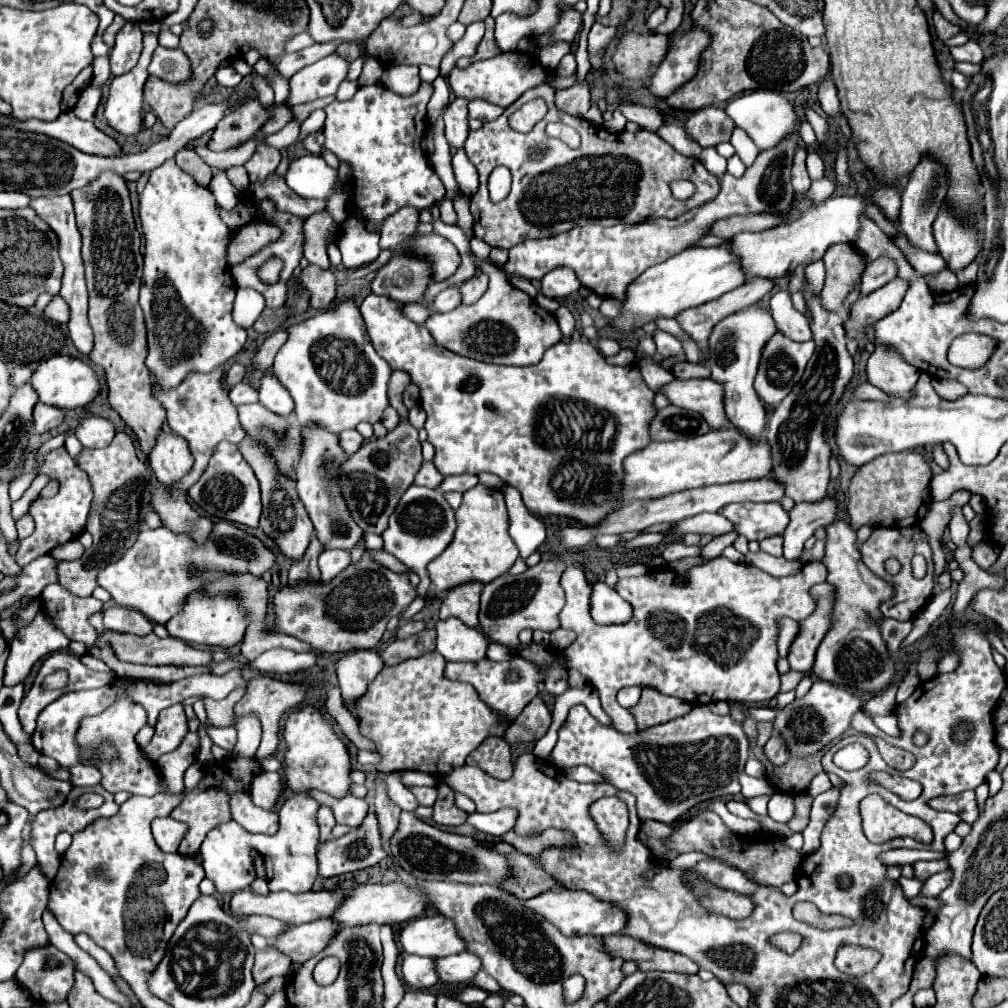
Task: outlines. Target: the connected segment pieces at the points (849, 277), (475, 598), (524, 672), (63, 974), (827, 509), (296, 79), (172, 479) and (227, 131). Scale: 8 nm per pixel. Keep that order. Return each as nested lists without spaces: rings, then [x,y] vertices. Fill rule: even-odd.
[[[834,245],[822,261],[826,265],[826,283],[820,303],[824,309],[840,311],[846,295],[852,289],[852,281],[860,281],[866,267],[866,257],[852,245]]]
[[[468,583],[458,589],[450,589],[442,597],[440,619],[456,617],[468,627],[478,627],[478,611],[480,611],[480,583]]]
[[[518,655],[512,661],[504,661],[504,663],[496,663],[496,661],[490,661],[490,659],[484,659],[484,661],[478,661],[478,663],[446,663],[444,675],[452,681],[470,683],[478,691],[478,697],[504,721],[514,721],[522,713],[522,709],[534,699],[534,695],[536,695],[534,691],[536,691],[538,681],[542,681],[538,667],[530,665],[528,661],[524,661]],[[510,669],[518,671],[516,681],[508,679]]]
[[[52,943],[32,947],[24,953],[24,961],[16,971],[16,979],[30,991],[32,999],[42,1003],[66,1001],[74,987],[76,963]]]
[[[824,497],[816,503],[796,503],[790,511],[790,523],[784,531],[784,557],[794,561],[804,551],[804,543],[814,535],[818,527],[826,527],[836,521],[838,505],[834,499]]]
[[[332,53],[304,69],[290,79],[290,97],[286,105],[294,107],[306,101],[314,101],[326,95],[336,95],[338,85],[348,75],[350,61],[338,53]]]
[[[162,431],[156,447],[150,453],[150,467],[156,479],[172,491],[176,483],[190,473],[192,465],[194,457],[188,449],[188,443],[172,431]]]
[[[246,99],[244,105],[230,111],[214,129],[212,139],[208,143],[208,149],[212,151],[224,151],[230,147],[238,147],[252,139],[256,131],[270,119],[270,113],[266,107],[260,105],[258,99]]]

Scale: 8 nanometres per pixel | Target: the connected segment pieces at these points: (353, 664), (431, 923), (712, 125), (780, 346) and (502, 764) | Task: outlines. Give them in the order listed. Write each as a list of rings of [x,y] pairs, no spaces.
[[[374,649],[344,655],[336,663],[342,701],[344,703],[356,703],[360,697],[364,697],[368,691],[368,685],[376,679],[376,675],[384,667],[386,667],[386,661]]]
[[[424,915],[410,921],[400,933],[400,943],[404,953],[424,957],[446,957],[466,949],[454,921],[444,915]]]
[[[708,107],[700,109],[690,115],[686,121],[686,131],[702,145],[712,147],[722,141],[730,141],[730,135],[734,131],[734,121],[726,115],[722,107]]]
[[[776,333],[768,345],[764,347],[764,353],[762,353],[762,361],[760,361],[760,367],[758,367],[758,375],[756,375],[756,381],[754,381],[754,387],[756,387],[756,393],[760,395],[760,399],[770,405],[770,407],[776,407],[790,391],[792,387],[800,381],[804,369],[806,369],[806,363],[810,361],[812,353],[814,353],[814,341],[806,341],[806,343],[796,343],[788,337],[784,337],[782,333]]]
[[[486,737],[466,759],[468,765],[476,765],[498,779],[512,777],[514,763],[510,745],[500,737]]]

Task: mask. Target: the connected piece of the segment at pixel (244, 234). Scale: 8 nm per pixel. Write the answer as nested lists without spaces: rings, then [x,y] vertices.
[[[250,223],[242,227],[242,231],[238,231],[230,241],[228,263],[234,265],[234,263],[244,261],[244,257],[250,257],[252,253],[256,253],[256,249],[264,247],[264,243],[270,243],[278,237],[280,237],[280,229],[274,225]]]

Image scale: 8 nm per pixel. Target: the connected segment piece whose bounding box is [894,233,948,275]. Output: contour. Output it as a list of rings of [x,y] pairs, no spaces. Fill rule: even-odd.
[[[898,233],[894,243],[896,243],[896,247],[902,249],[902,253],[912,263],[912,267],[922,275],[936,275],[936,273],[940,273],[940,271],[944,271],[948,267],[946,261],[940,255],[920,253],[918,249],[912,249],[912,245],[904,245],[904,235],[902,233]]]

